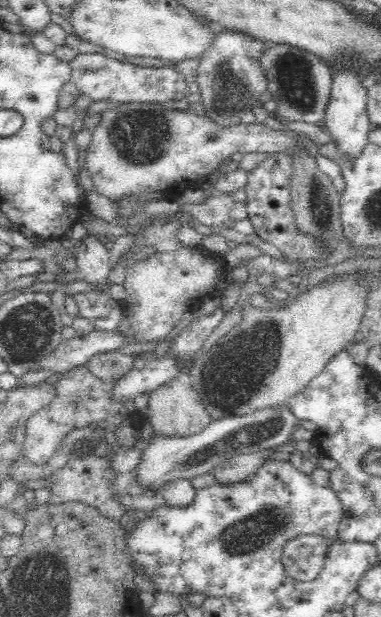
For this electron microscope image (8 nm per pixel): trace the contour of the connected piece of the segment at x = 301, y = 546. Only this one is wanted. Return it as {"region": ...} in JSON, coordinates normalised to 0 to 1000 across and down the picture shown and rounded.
{"region":[[[790,865],[787,870],[774,870],[745,882],[738,911],[753,934],[777,942],[819,942],[848,924],[858,895],[864,895],[864,874],[840,872],[832,865]]]}

